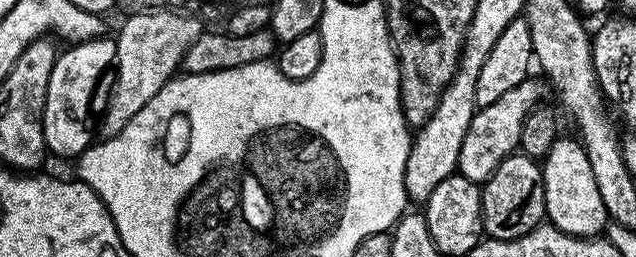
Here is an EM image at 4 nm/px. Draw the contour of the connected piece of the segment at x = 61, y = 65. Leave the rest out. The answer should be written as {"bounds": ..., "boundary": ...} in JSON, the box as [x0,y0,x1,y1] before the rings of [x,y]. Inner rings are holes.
{"bounds":[42,35,118,159],"boundary":[[[103,35],[95,41],[80,41],[69,46],[70,49],[59,52],[48,79],[48,99],[42,112],[42,130],[44,143],[51,154],[58,157],[77,159],[92,144],[90,138],[90,100],[94,97],[94,88],[106,68],[115,64],[118,55],[118,42],[113,36]]]}

